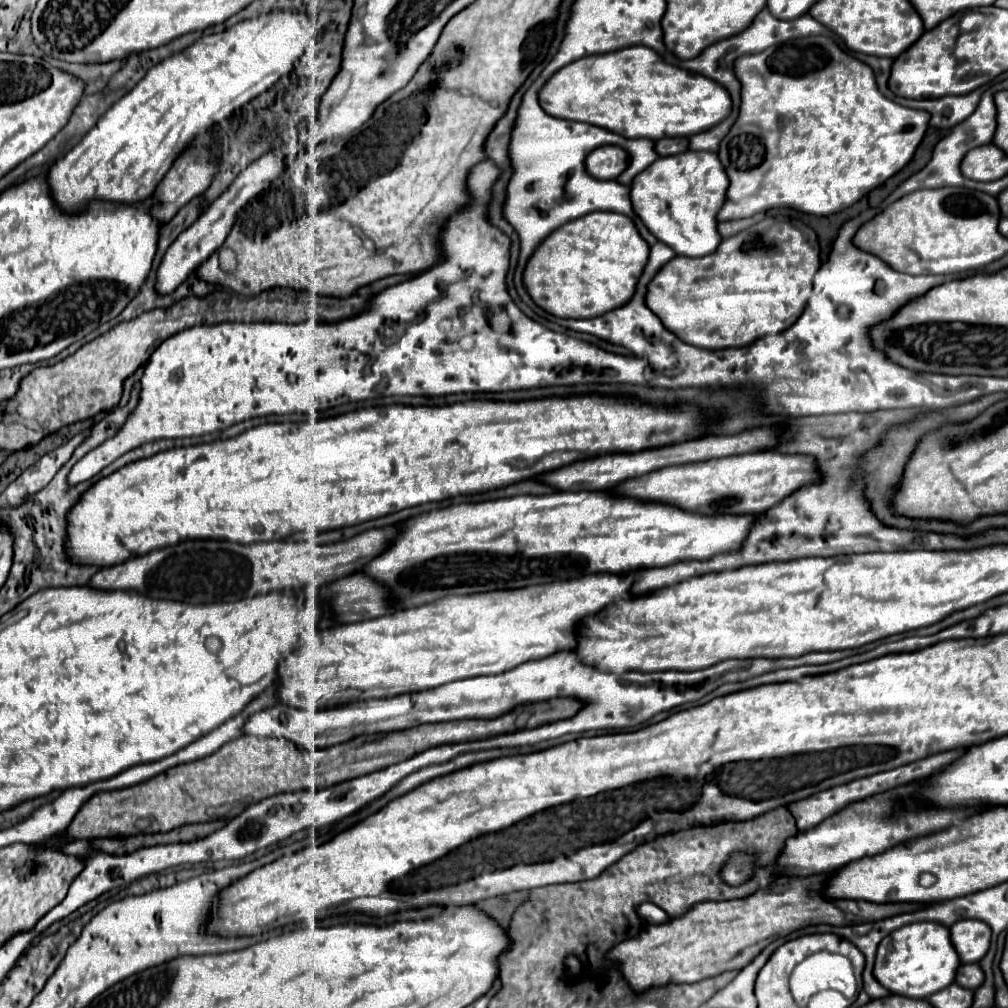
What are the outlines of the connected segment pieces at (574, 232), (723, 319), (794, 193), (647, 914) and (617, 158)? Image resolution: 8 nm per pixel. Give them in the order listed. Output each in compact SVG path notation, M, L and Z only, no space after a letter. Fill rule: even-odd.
M590 212L552 232L532 254L524 284L532 300L558 318L596 318L620 308L636 292L650 246L624 214ZM572 288L572 292L566 292Z
M764 218L762 222L722 240L718 250L704 258L676 256L652 278L646 294L648 308L686 344L698 348L742 348L766 334L778 334L790 328L802 314L810 294L812 278L820 268L820 248L816 234L800 230L790 222Z
M808 36L808 38L798 38L774 48L766 48L766 52L760 54L750 54L750 56L742 56L736 60L736 76L742 82L742 106L740 106L740 116L736 120L736 124L732 126L732 130L726 134L726 138L720 144L718 150L718 158L728 174L730 180L730 188L726 194L726 204L724 208L718 212L718 220L726 222L726 220L738 220L738 218L748 218L754 216L758 212L766 212L766 208L792 208L804 214L814 214L814 216L828 216L834 212L840 212L842 208L848 208L852 204L856 204L862 196L866 196L870 190L874 190L876 186L884 184L888 178L892 178L896 172L900 172L914 156L918 144L922 142L926 130L928 130L928 122L930 122L930 114L922 112L922 110L912 110L912 108L904 108L892 100L888 100L876 86L876 78L874 72L868 64L856 60L854 56L846 54L844 50L840 50L840 46L828 38L828 36Z
M644 902L638 906L638 916L646 924L666 924L670 920L662 908L658 908L656 904L650 904L650 902Z
M600 146L586 158L586 170L598 180L616 180L628 168L628 152L620 146Z

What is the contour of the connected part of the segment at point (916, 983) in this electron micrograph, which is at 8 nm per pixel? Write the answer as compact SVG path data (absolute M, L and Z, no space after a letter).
M916 922L894 930L880 942L874 976L894 994L928 998L954 982L958 966L960 958L950 942L950 930L938 922Z

